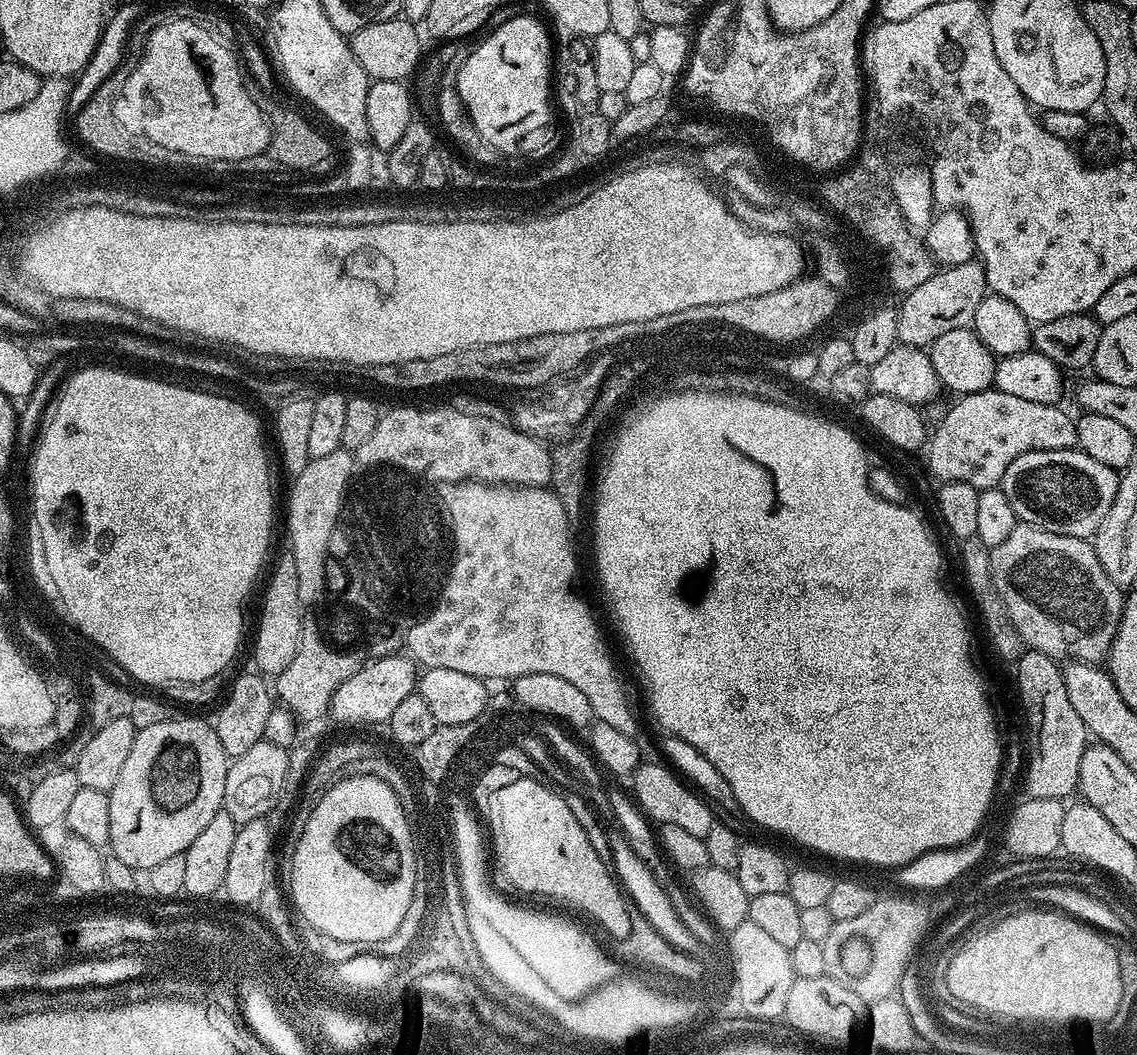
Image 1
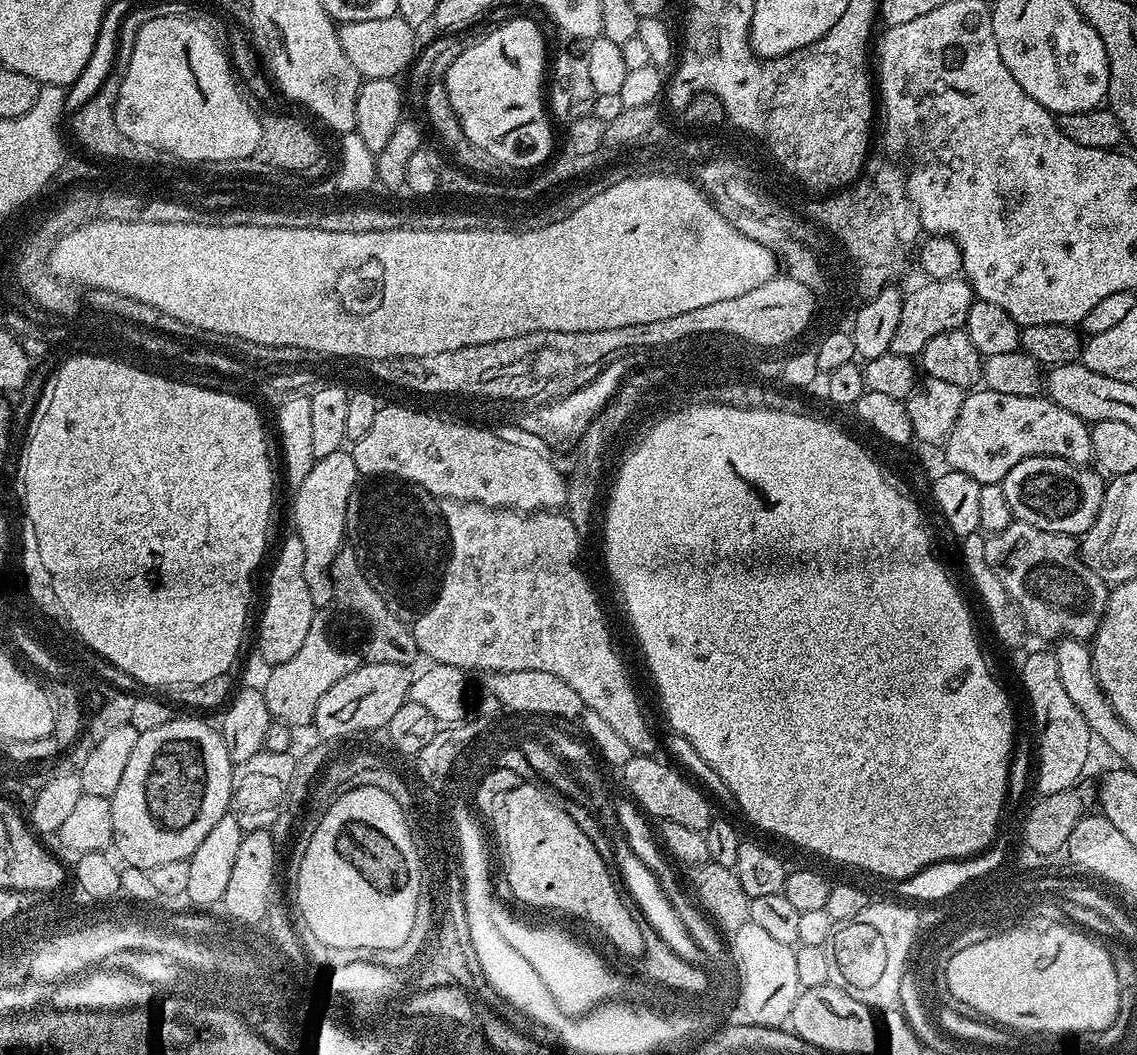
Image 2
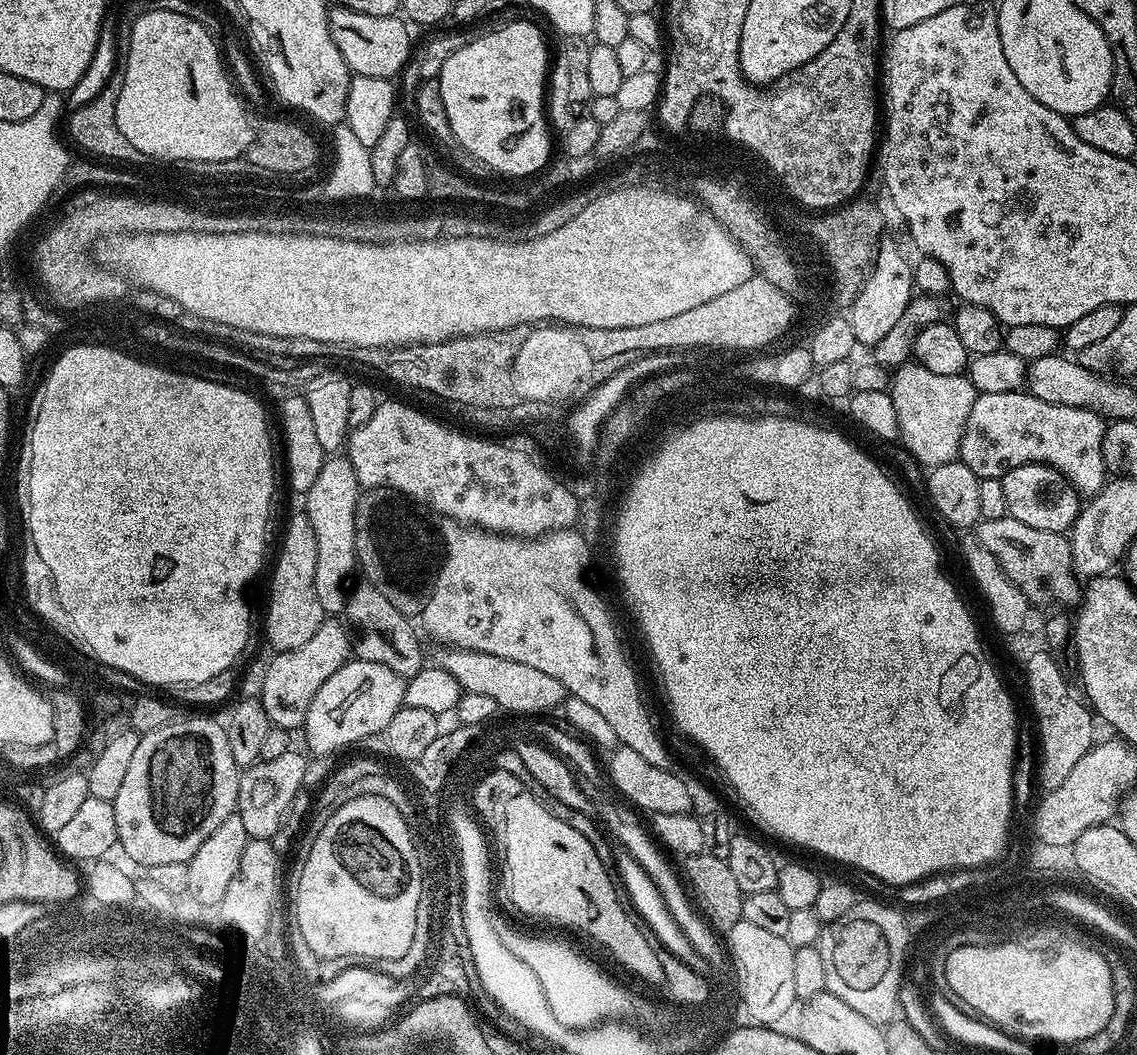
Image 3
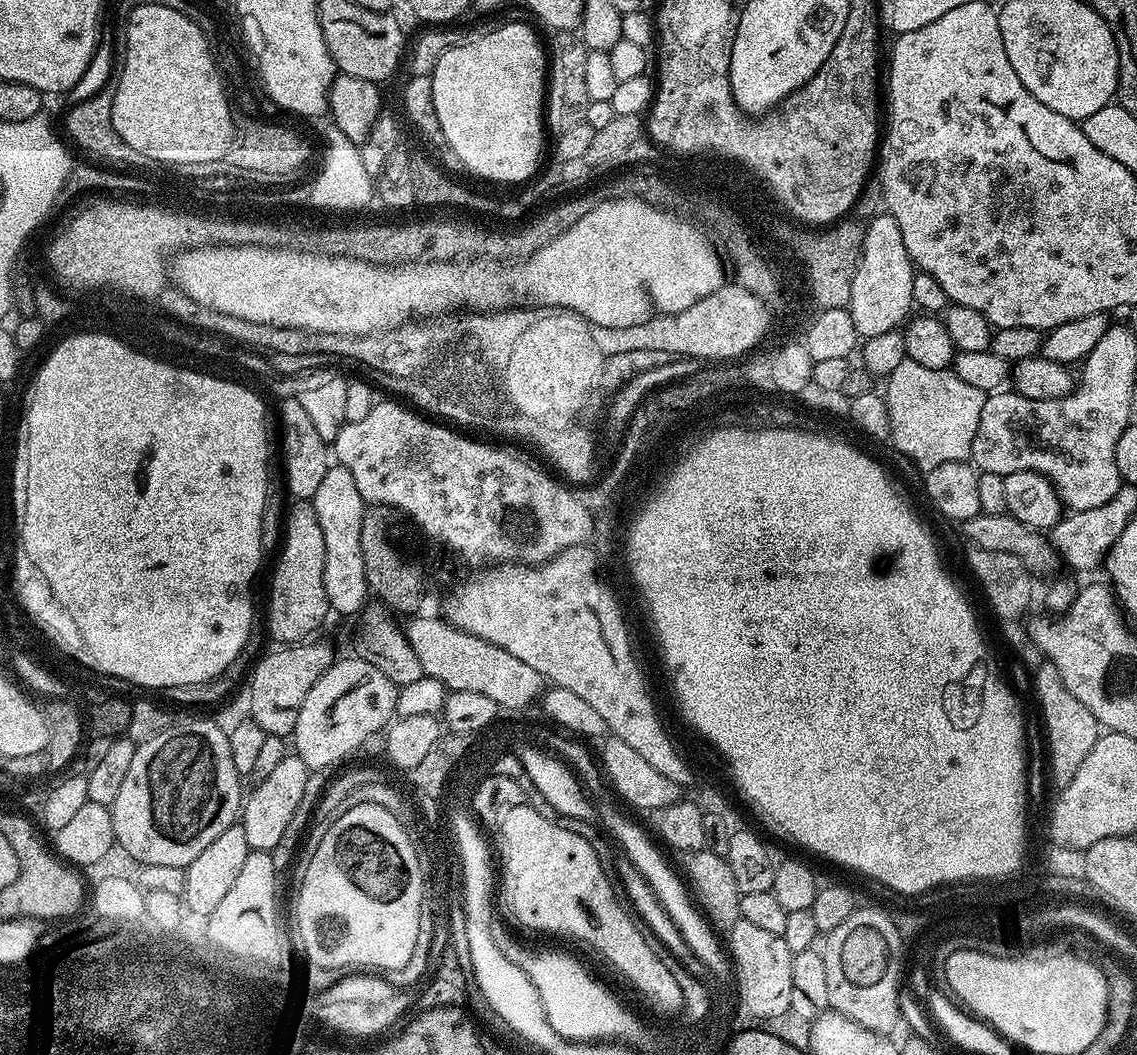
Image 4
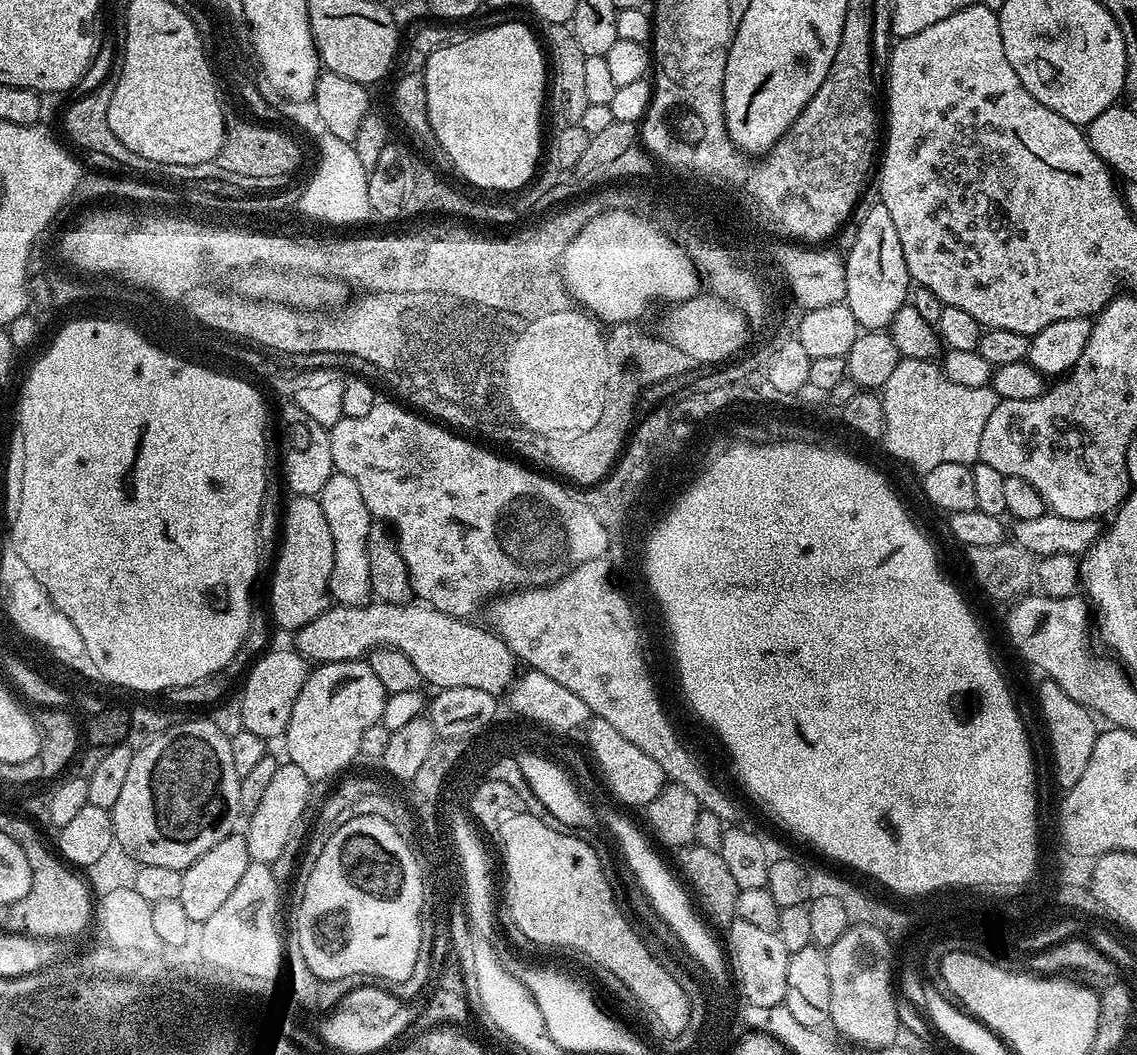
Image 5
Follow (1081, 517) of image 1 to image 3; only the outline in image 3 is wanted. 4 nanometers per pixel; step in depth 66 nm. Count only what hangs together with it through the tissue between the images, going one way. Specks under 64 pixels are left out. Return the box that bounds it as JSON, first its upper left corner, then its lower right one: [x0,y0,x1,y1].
[1002,464,1080,534]

